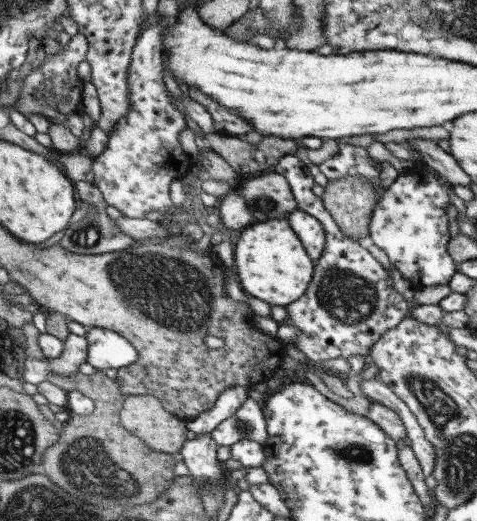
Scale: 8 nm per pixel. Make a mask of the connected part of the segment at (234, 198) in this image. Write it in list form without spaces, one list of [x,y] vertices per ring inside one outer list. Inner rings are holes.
[[[238,189],[224,197],[217,213],[220,215],[220,224],[234,236],[255,223],[254,213]]]

